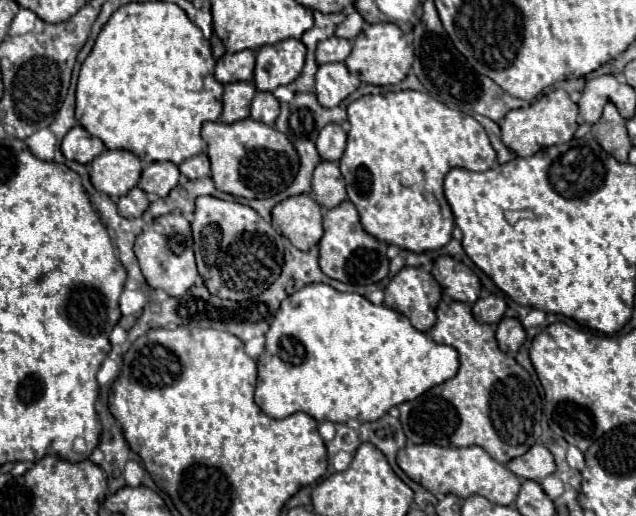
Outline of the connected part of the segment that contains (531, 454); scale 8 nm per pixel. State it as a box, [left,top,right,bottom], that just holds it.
[505,443,555,481]

